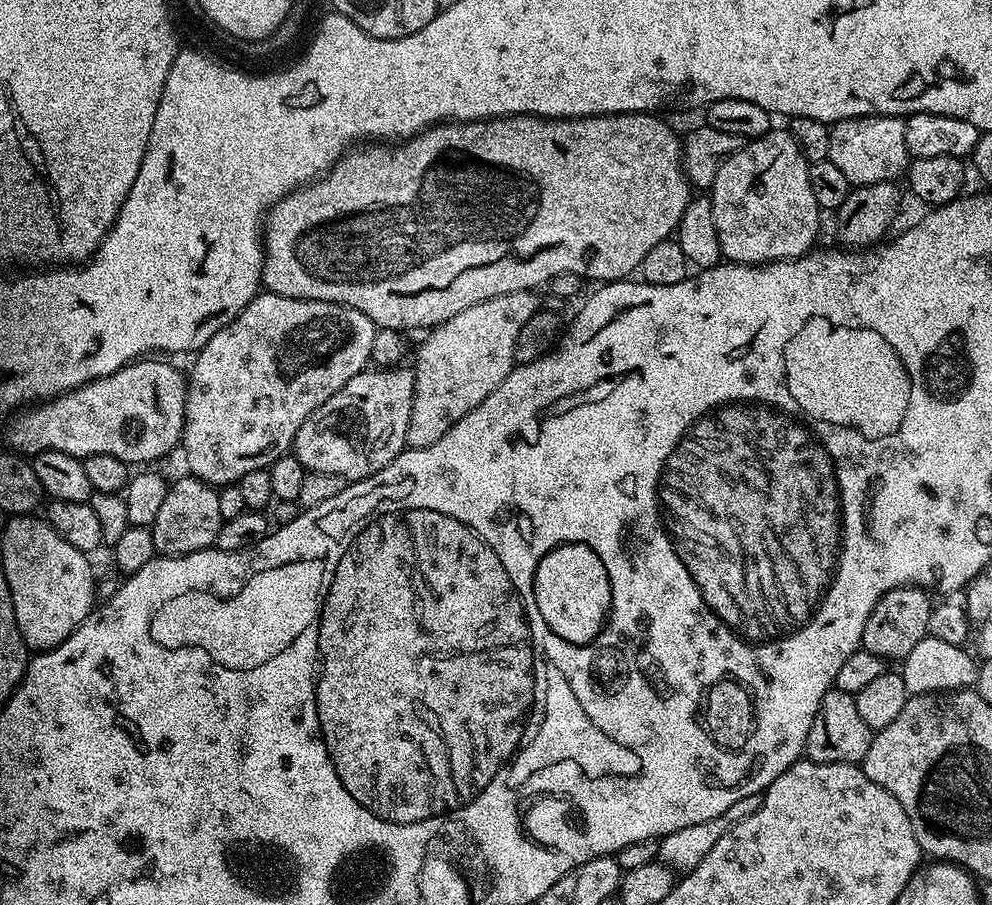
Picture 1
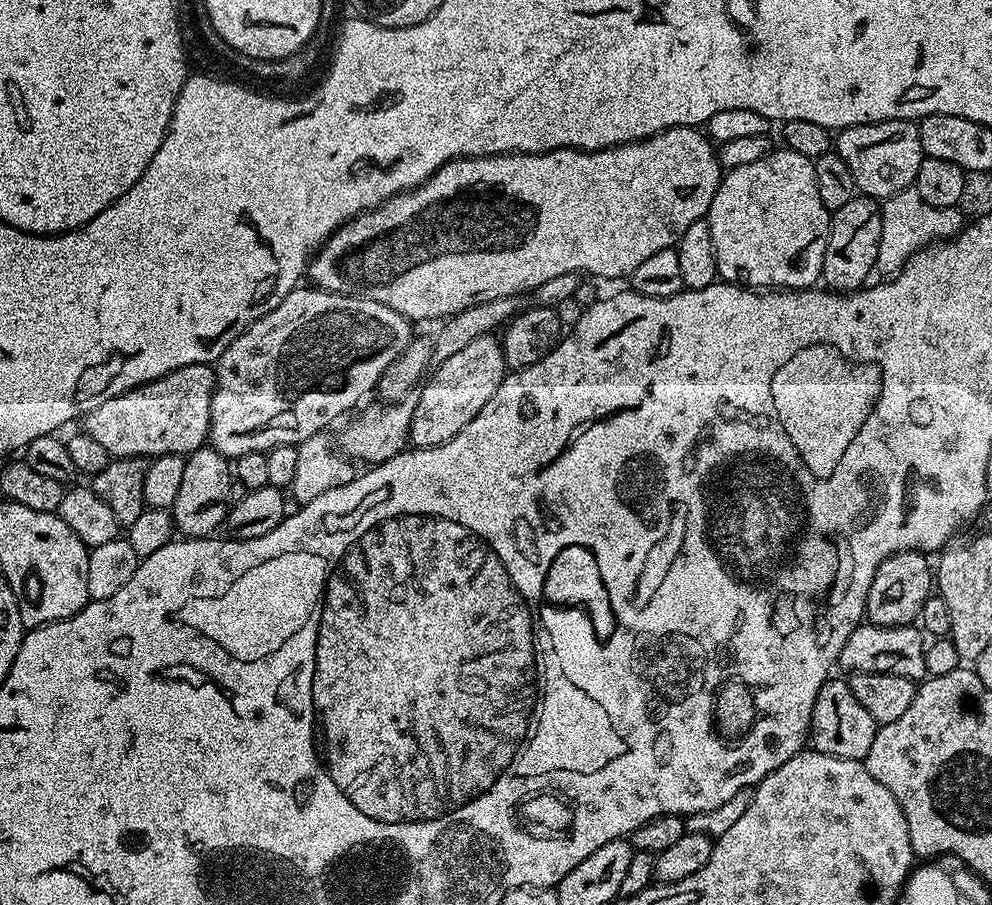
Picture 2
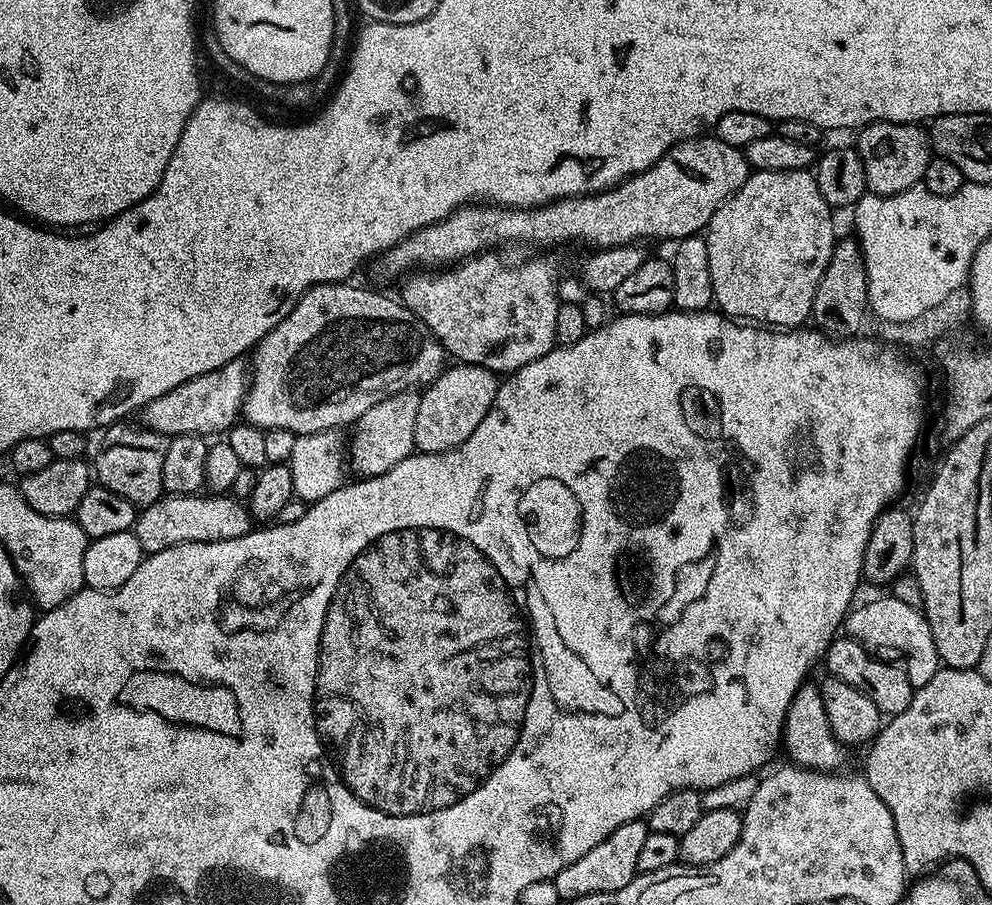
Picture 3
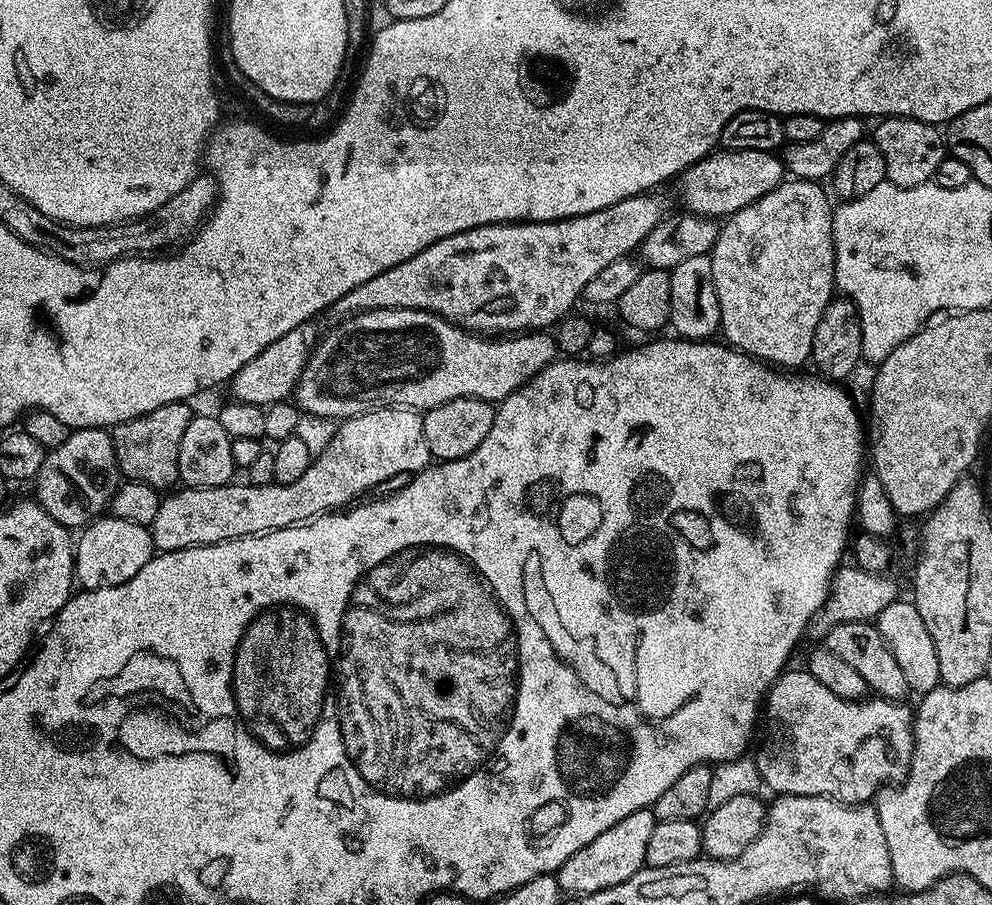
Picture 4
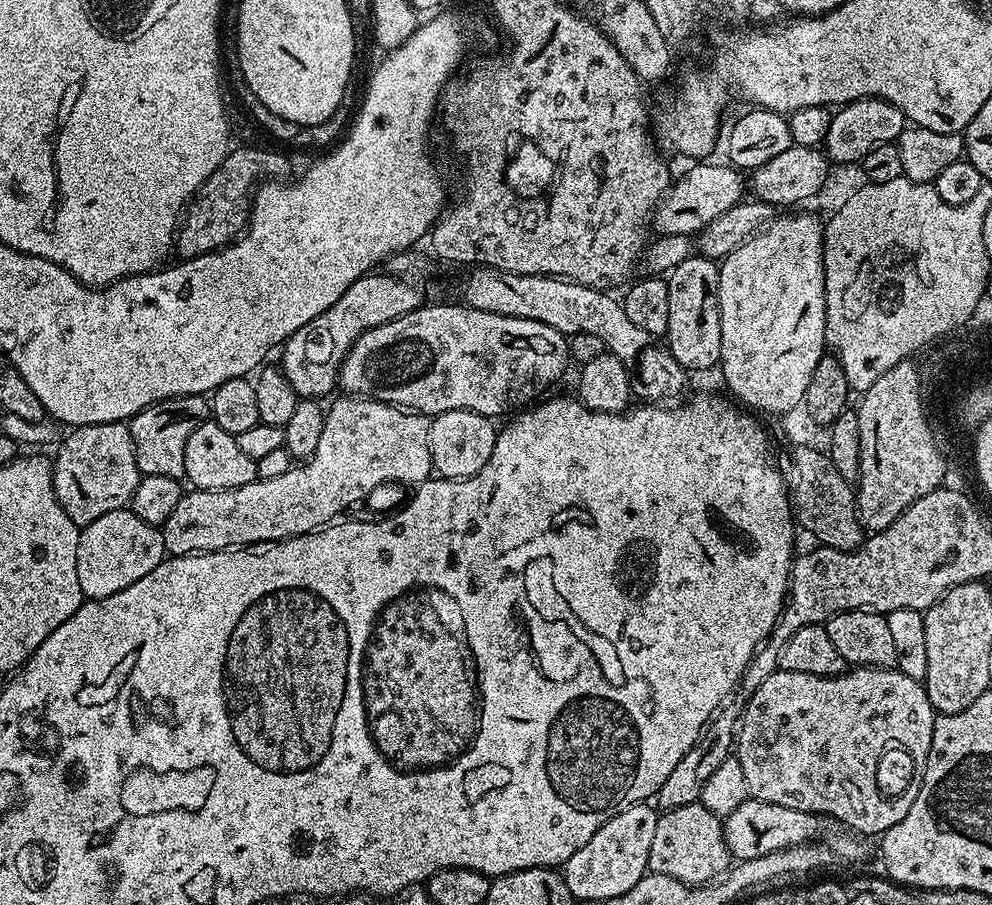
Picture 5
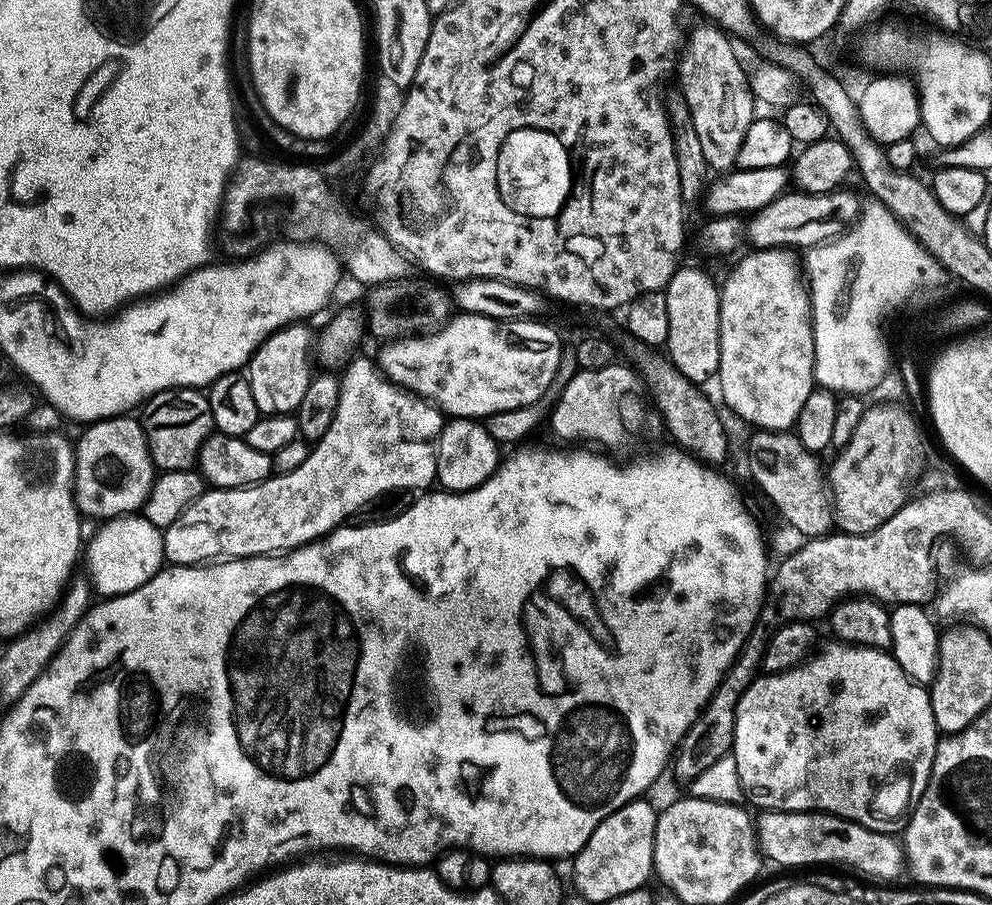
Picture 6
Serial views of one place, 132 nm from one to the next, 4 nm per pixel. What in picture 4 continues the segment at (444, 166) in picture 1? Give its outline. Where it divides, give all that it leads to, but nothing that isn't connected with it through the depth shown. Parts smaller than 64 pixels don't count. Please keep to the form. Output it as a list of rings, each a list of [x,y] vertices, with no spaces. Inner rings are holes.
[[[714,150],[709,156],[703,156],[696,164],[691,164],[685,172],[679,173],[680,200],[687,211],[696,216],[727,218],[742,210],[742,206],[750,206],[750,202],[758,202],[762,194],[770,194],[774,186],[778,186],[786,178],[784,161],[776,152],[766,150]]]

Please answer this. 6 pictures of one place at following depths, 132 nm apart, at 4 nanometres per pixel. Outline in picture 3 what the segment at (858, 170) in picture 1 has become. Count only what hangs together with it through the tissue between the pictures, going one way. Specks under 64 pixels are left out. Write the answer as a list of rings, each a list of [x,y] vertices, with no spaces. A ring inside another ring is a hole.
[[[890,122],[868,124],[859,129],[857,136],[860,137],[854,141],[854,147],[866,170],[869,193],[893,196],[907,188],[915,188],[923,181],[930,159],[930,136],[921,125]]]

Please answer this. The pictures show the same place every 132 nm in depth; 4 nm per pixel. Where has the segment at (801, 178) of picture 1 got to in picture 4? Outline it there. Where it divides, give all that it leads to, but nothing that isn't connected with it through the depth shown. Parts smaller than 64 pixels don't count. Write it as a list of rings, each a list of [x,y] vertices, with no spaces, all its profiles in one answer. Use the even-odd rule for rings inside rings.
[[[785,178],[770,194],[762,194],[758,202],[750,202],[750,206],[742,206],[742,210],[727,217],[720,224],[720,233],[710,253],[723,339],[739,352],[780,370],[800,370],[804,363],[809,363],[818,318],[822,318],[822,310],[834,299],[834,204],[824,188],[823,183],[815,180]]]

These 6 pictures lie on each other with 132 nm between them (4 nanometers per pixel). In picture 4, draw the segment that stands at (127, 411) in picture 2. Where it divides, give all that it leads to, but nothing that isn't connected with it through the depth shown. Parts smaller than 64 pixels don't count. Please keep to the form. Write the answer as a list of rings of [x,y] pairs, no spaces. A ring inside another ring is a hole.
[[[309,322],[282,334],[282,338],[278,338],[278,342],[270,342],[270,346],[266,346],[258,358],[250,358],[250,362],[246,362],[246,366],[242,366],[242,370],[238,370],[238,374],[232,377],[231,395],[242,402],[261,406],[287,401],[295,393],[308,356],[316,346],[318,331],[314,325]]]

